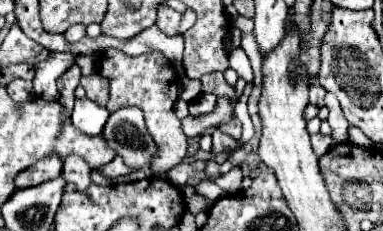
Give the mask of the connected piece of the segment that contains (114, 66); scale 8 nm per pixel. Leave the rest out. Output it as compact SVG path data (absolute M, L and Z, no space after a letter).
M108 49L104 53L104 59L100 63L100 73L104 77L110 79L110 101L106 105L106 109L110 113L122 109L122 107L140 107L144 111L146 117L146 127L150 131L150 135L154 137L156 143L156 157L150 159L150 169L152 173L166 173L172 167L176 167L178 163L182 163L182 159L186 157L186 145L188 139L182 133L180 127L180 119L174 115L174 103L178 99L178 85L176 85L176 71L174 67L168 63L168 59L164 59L164 55L140 55L140 57L128 57L122 51L116 49Z

